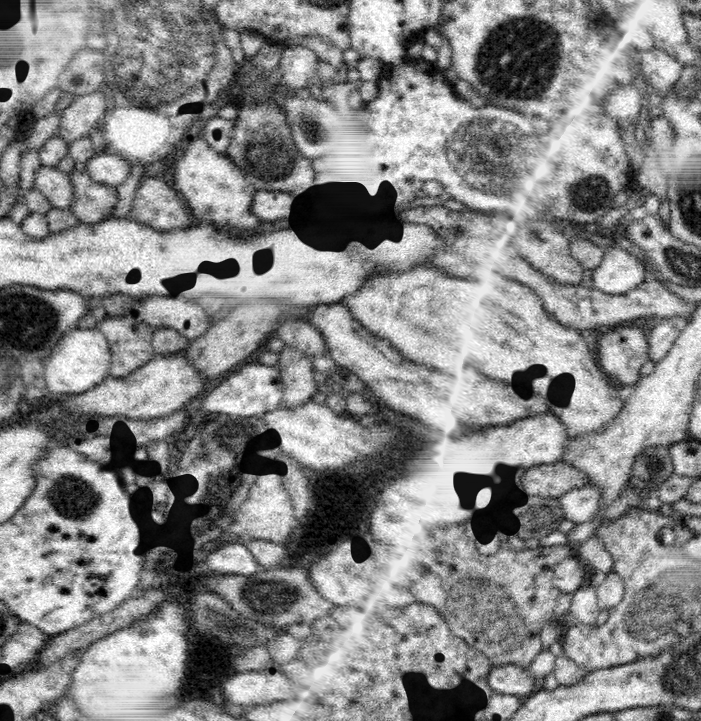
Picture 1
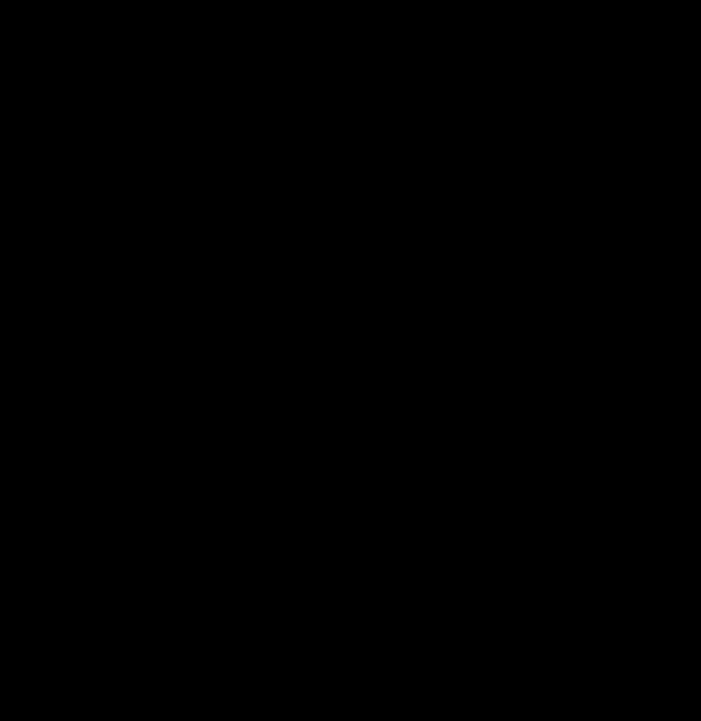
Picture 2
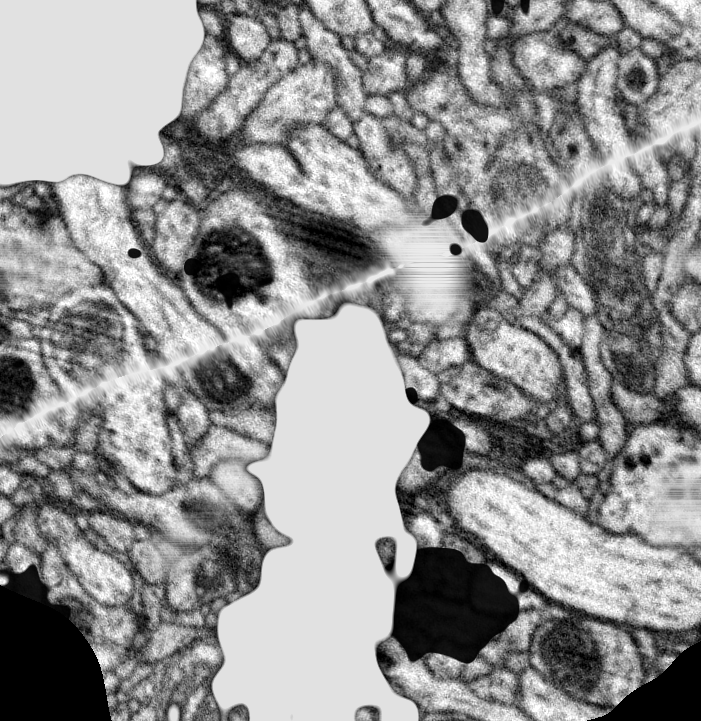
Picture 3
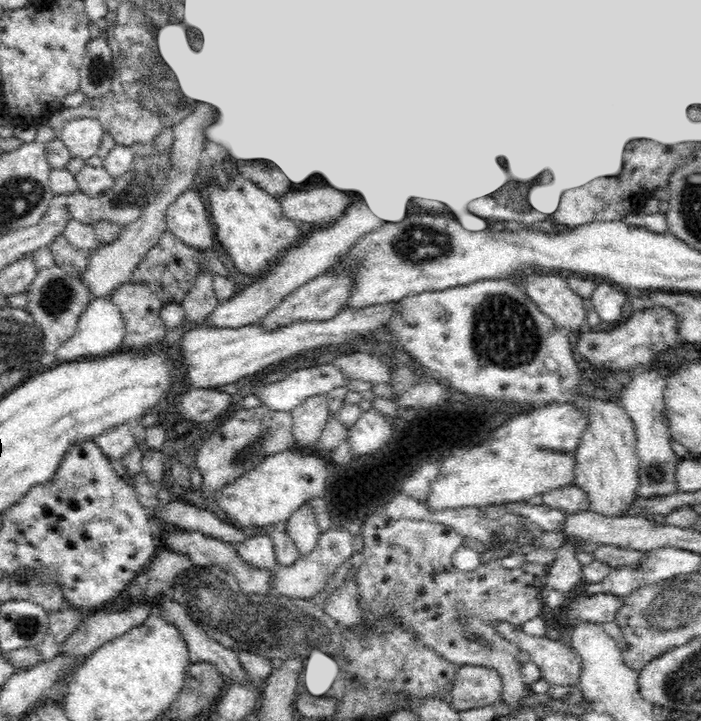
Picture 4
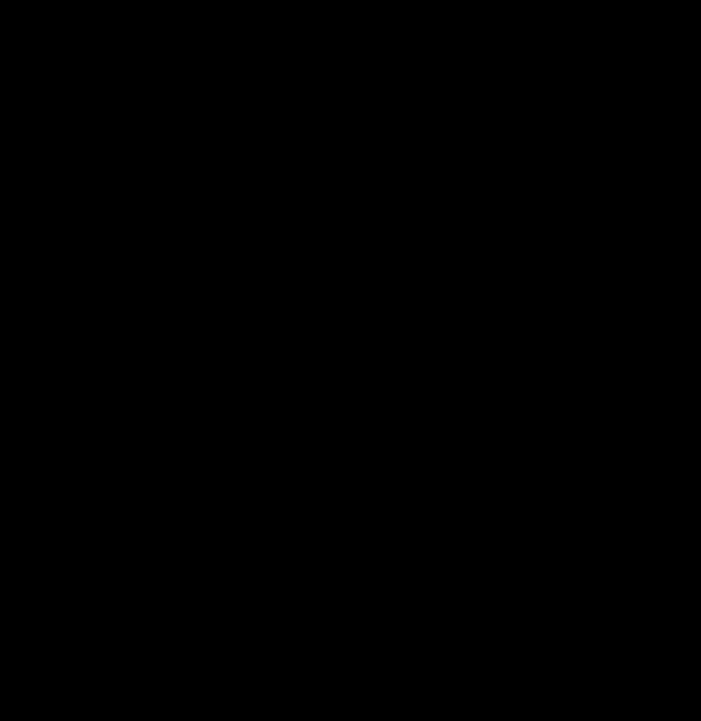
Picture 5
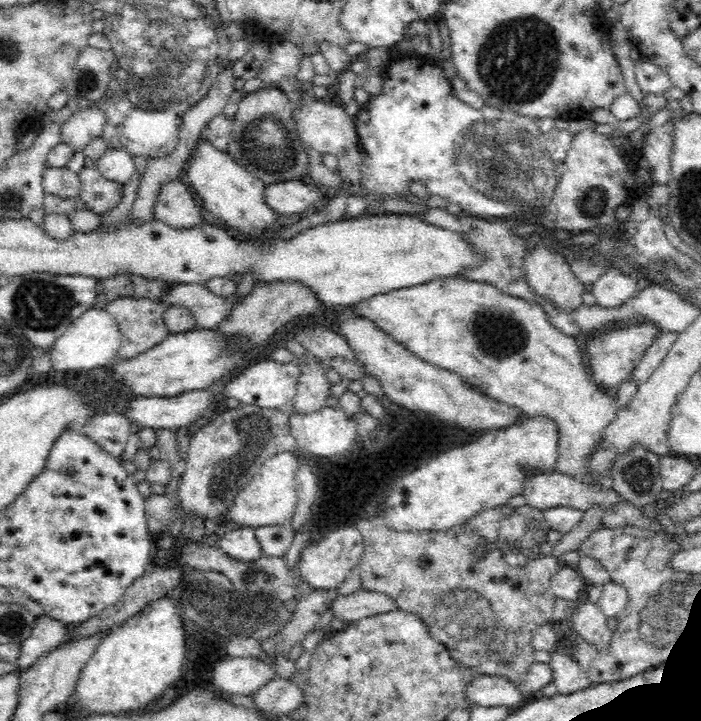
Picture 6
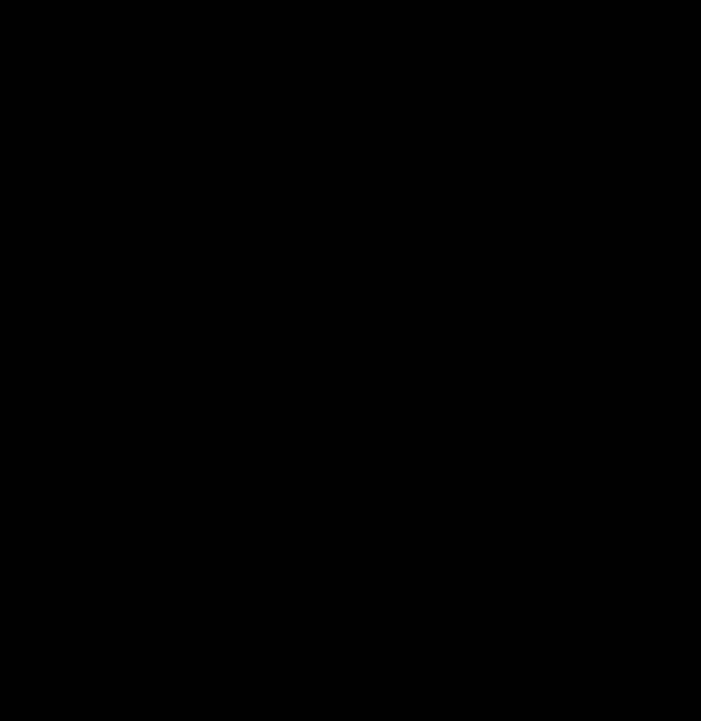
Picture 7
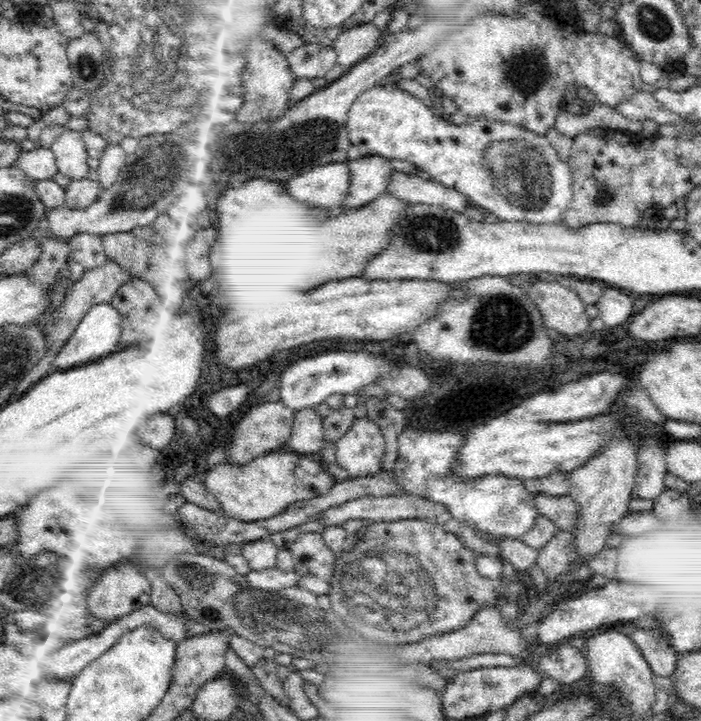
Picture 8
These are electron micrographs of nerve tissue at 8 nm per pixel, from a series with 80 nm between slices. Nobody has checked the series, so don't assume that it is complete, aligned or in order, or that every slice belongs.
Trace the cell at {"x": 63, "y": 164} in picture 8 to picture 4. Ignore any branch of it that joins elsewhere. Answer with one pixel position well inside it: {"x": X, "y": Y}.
{"x": 83, "y": 138}

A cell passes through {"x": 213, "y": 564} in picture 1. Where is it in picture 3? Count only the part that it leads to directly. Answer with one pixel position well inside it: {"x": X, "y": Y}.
{"x": 569, "y": 325}

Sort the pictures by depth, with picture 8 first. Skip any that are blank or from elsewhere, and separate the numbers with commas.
8, 3, 4, 6, 1

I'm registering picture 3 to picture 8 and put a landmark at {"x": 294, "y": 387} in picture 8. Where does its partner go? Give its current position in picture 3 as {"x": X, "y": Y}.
{"x": 416, "y": 380}

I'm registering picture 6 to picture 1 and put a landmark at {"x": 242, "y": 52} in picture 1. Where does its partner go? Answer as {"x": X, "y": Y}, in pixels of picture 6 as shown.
{"x": 237, "y": 47}

